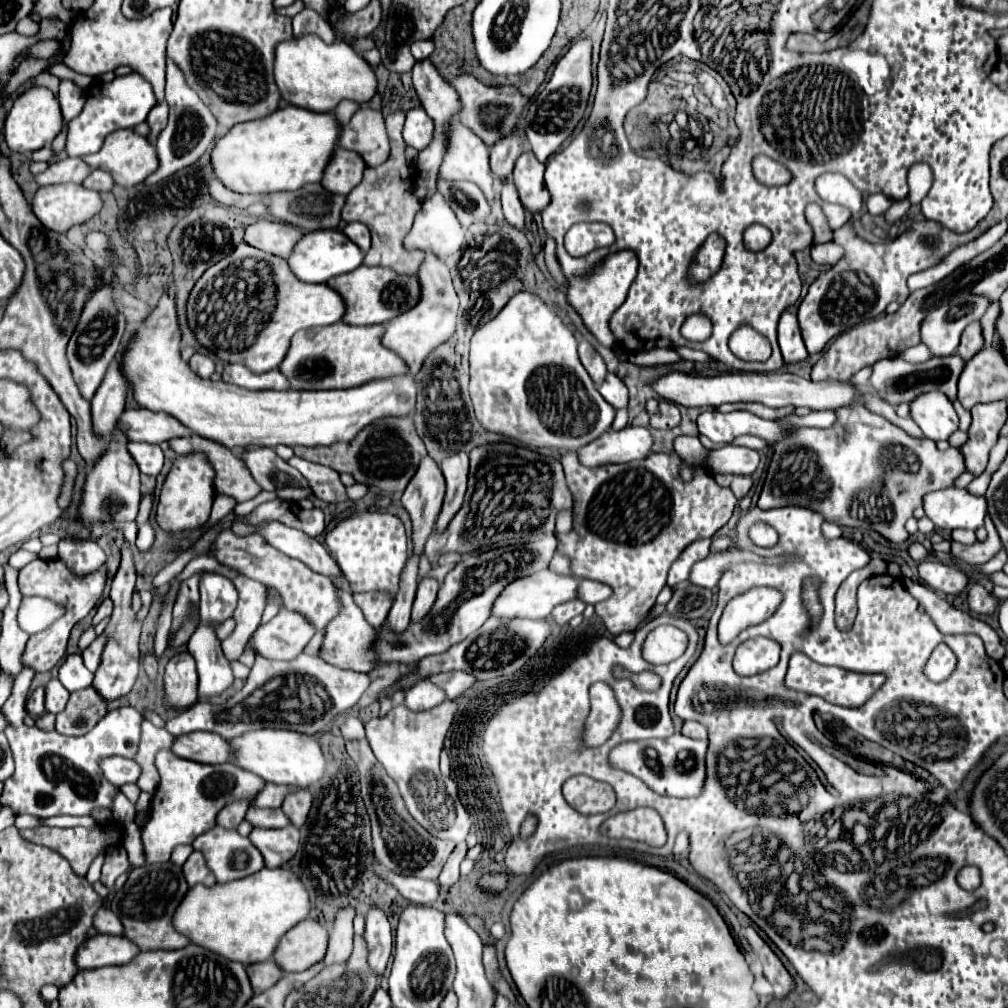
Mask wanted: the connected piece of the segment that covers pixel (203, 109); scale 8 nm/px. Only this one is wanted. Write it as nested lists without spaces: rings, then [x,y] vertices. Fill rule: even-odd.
[[[167,60],[167,88],[165,88],[165,100],[169,102],[171,114],[169,114],[169,124],[163,128],[163,132],[157,136],[155,140],[155,148],[159,154],[159,170],[153,172],[145,184],[157,184],[159,180],[165,180],[167,176],[183,170],[185,166],[197,162],[203,152],[207,150],[207,146],[211,144],[211,140],[217,136],[217,128],[219,124],[215,122],[215,116],[207,110],[207,106],[203,106],[203,102],[199,100],[199,96],[187,86],[181,70]]]

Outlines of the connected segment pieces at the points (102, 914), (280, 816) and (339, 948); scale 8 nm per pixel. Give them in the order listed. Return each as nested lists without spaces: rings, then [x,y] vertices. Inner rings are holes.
[[[101,908],[99,914],[95,916],[95,928],[101,932],[101,934],[123,934],[123,924],[121,920],[107,908]]]
[[[253,808],[247,812],[245,816],[253,826],[261,826],[261,828],[285,828],[291,824],[291,820],[287,818],[287,814],[281,808],[275,810],[259,810]]]
[[[353,908],[339,910],[335,926],[329,934],[329,950],[325,956],[325,966],[343,964],[351,956],[351,950],[353,950],[353,918],[355,918]]]

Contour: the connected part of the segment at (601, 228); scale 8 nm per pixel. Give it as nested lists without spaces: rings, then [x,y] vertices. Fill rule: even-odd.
[[[575,224],[565,236],[565,248],[571,256],[587,256],[589,252],[611,246],[615,242],[613,228],[609,224]]]

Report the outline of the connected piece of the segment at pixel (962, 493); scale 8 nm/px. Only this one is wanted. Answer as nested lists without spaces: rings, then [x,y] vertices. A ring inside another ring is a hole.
[[[947,488],[947,490],[937,490],[927,494],[925,502],[923,502],[925,514],[927,518],[933,520],[935,528],[939,530],[955,530],[955,528],[963,528],[963,530],[977,530],[981,526],[985,526],[985,498],[983,496],[975,496],[971,492],[967,492],[965,488]]]

